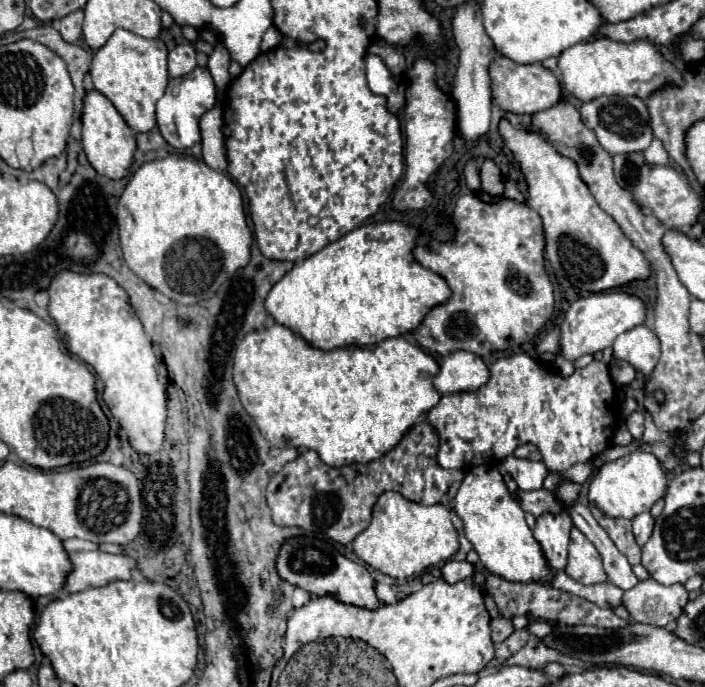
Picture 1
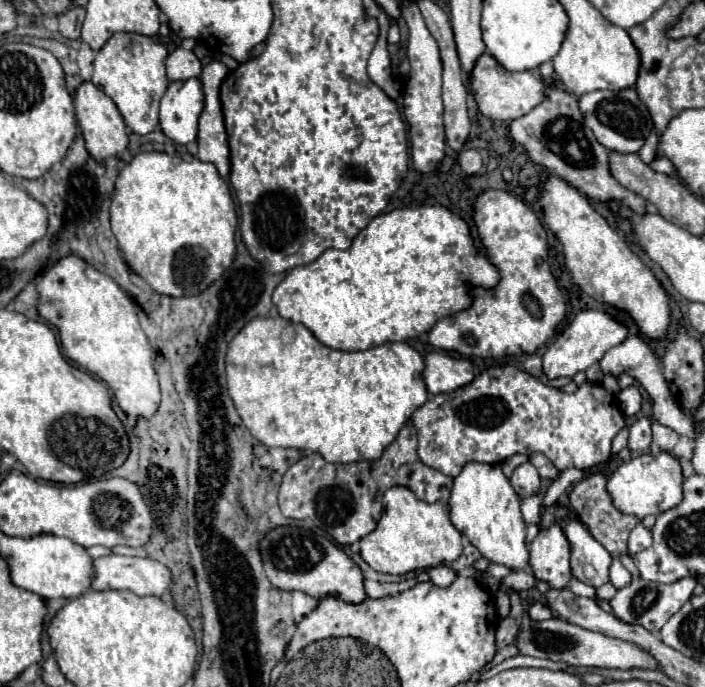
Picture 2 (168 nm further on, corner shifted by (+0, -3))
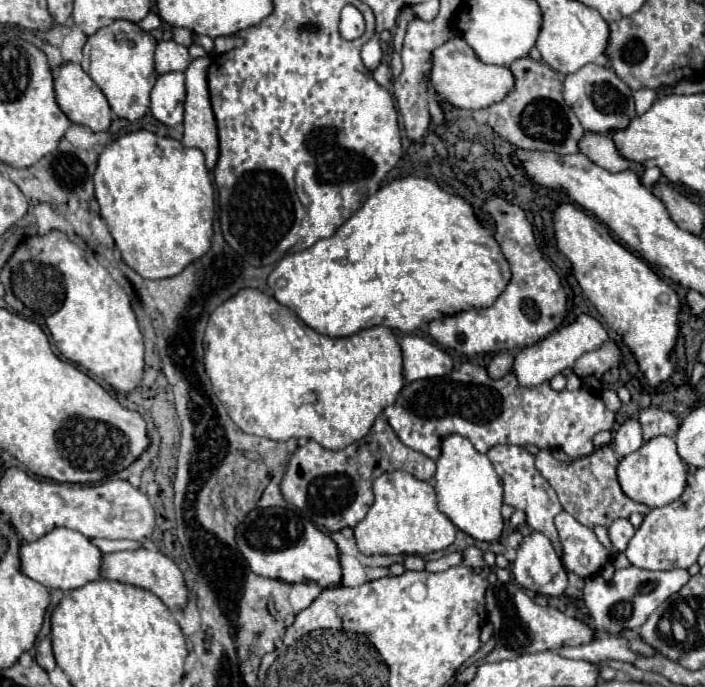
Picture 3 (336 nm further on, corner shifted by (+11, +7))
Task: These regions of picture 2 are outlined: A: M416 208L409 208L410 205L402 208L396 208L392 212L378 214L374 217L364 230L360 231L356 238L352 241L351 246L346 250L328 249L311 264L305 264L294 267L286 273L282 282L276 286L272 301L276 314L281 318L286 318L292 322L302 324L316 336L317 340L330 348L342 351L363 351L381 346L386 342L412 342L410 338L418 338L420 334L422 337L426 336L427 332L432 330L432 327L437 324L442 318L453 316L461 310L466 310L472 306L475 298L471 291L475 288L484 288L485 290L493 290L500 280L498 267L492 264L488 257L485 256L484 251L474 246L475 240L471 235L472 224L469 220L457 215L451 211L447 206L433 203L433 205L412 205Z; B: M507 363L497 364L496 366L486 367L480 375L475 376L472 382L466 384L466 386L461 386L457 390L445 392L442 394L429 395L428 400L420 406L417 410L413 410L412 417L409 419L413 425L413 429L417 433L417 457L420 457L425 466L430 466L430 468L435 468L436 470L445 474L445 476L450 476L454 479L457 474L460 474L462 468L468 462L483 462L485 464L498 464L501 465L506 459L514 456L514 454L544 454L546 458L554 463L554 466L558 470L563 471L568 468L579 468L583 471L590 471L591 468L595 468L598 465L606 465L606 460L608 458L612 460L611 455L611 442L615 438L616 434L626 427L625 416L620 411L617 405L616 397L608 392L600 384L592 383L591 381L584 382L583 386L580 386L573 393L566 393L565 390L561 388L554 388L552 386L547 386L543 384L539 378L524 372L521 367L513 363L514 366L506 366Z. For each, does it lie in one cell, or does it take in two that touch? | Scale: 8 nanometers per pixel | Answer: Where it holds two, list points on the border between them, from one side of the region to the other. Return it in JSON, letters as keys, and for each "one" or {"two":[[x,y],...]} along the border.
{"A":"one","B":"one"}

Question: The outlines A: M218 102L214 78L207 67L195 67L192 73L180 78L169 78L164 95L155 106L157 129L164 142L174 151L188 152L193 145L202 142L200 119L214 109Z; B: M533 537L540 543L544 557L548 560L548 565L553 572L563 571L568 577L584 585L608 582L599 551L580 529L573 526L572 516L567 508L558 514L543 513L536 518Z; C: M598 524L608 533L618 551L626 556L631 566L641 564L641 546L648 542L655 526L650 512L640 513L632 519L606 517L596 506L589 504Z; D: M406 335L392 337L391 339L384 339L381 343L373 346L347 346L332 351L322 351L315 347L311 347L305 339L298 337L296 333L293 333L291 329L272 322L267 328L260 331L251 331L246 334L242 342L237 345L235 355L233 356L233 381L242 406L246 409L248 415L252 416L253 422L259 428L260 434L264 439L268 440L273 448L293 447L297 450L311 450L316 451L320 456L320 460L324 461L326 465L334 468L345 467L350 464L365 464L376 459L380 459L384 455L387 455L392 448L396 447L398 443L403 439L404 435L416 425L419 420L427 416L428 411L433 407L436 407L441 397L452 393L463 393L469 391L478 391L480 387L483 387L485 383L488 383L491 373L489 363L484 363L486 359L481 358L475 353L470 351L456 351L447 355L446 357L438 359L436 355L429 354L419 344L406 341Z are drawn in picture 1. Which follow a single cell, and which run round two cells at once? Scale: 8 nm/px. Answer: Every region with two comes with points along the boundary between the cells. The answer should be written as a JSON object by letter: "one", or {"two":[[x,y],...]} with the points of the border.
{"A":"one","B":{"two":[[572,525],[566,564],[563,570]]},"C":{"two":[[631,519],[632,534],[640,546]]},"D":{"two":[[439,359],[439,370],[433,377],[432,383],[443,395]]}}

